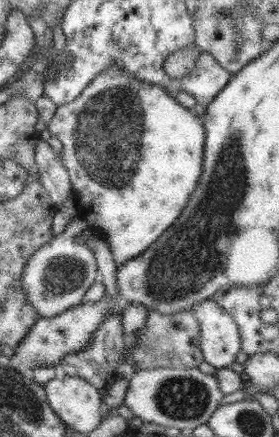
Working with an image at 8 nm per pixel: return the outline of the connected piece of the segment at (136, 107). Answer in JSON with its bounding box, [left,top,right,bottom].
[47,65,206,266]

